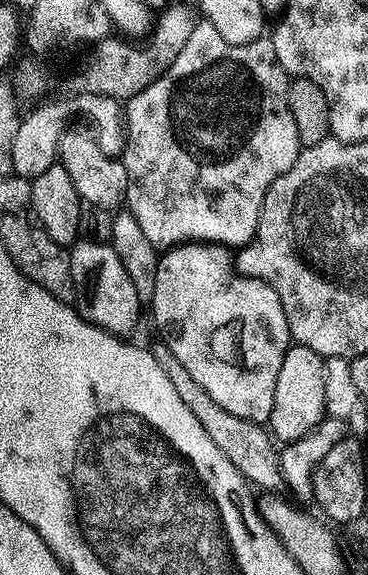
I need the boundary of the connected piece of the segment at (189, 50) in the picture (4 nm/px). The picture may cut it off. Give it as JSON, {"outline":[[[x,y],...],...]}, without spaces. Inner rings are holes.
{"outline":[[[200,19],[195,22],[190,39],[184,42],[181,53],[177,55],[171,66],[164,70],[161,75],[156,76],[145,89],[138,91],[126,101],[123,110],[123,124],[126,126],[124,139],[124,151],[122,162],[128,176],[126,192],[126,209],[138,219],[138,227],[142,227],[146,239],[157,247],[171,247],[183,245],[194,241],[202,241],[214,245],[227,245],[239,247],[247,245],[256,233],[258,215],[262,209],[264,196],[274,183],[289,169],[298,159],[301,151],[301,143],[298,139],[298,127],[294,127],[294,115],[290,115],[288,106],[288,83],[290,74],[278,64],[278,55],[274,51],[274,43],[267,36],[260,36],[253,42],[242,46],[234,46],[233,49],[224,49],[225,39],[218,35],[217,28],[213,27],[207,20]],[[200,45],[204,45],[204,73],[200,73]]]}

